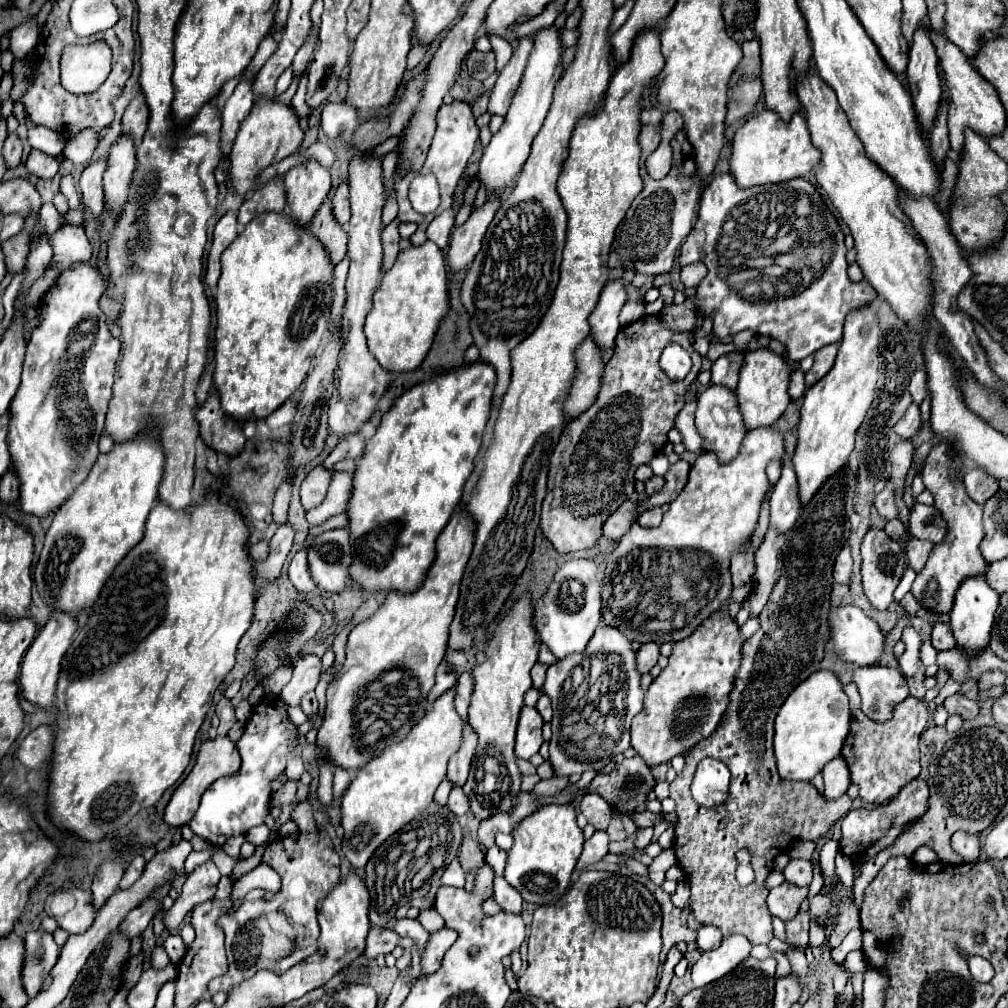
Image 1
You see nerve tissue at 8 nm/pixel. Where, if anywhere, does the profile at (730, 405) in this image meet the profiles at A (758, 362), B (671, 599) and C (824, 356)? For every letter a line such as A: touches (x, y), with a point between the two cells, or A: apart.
A: touches (740, 410)
B: touches (730, 459)
C: apart

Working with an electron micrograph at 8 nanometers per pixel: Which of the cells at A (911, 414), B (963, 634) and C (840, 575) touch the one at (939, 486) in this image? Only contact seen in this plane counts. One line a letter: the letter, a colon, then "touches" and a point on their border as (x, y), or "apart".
A: apart
B: touches (959, 586)
C: apart

